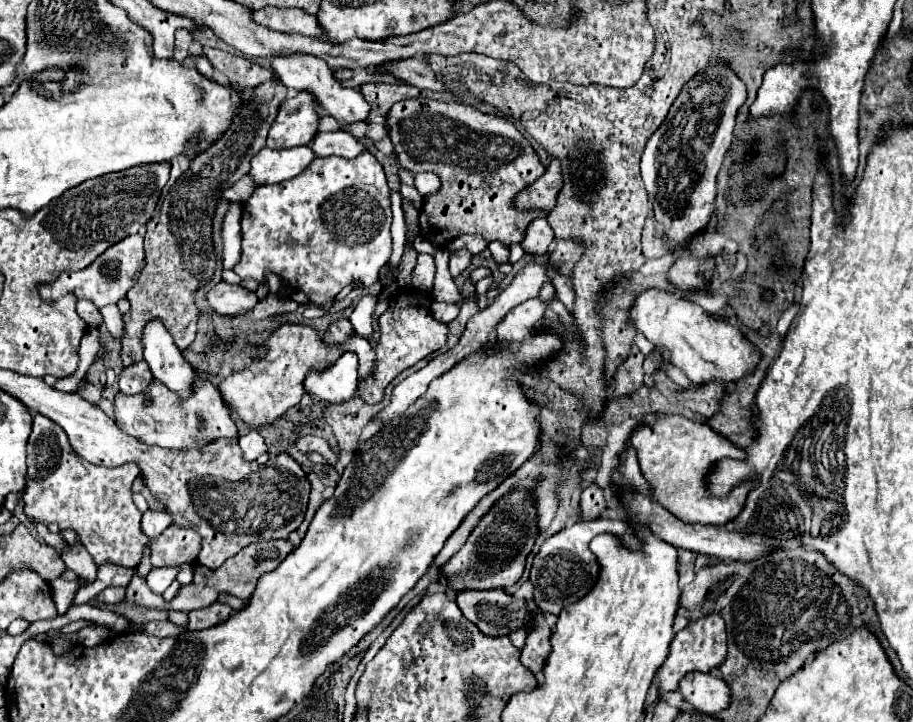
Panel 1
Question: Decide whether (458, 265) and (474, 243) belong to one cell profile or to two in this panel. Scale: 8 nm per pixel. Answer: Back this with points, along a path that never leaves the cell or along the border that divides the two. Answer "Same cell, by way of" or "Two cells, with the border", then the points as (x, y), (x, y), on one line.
Two cells, with the border (449, 253), (461, 250), (462, 248), (467, 248), (470, 251), (470, 254), (473, 255)

